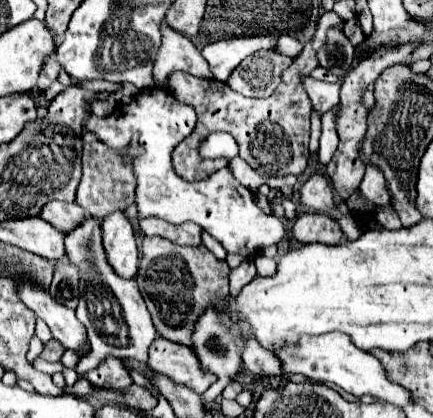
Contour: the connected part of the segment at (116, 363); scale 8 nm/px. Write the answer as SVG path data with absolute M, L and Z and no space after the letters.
M107 356L95 370L89 370L85 378L101 388L113 388L113 390L123 390L131 384L131 376L121 364L121 360Z

